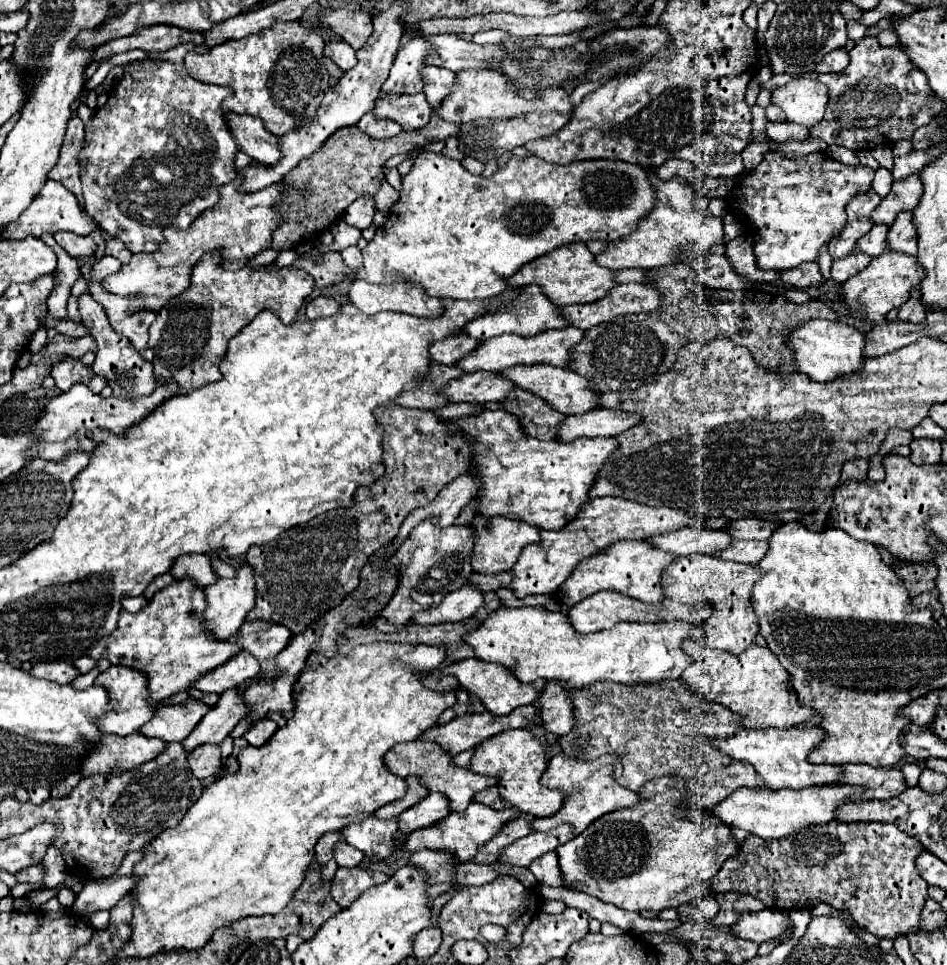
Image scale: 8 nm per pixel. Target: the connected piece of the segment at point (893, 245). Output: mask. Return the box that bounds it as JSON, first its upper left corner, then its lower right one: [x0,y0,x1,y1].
[889,211,917,255]

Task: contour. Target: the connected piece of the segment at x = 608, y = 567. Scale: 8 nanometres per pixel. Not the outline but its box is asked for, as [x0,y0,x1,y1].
[557,539,677,607]

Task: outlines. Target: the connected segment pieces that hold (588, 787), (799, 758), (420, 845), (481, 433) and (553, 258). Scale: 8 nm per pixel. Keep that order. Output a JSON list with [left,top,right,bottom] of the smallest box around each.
[[533,753,639,833],[717,727,845,789],[407,801,521,861],[455,411,619,529],[507,243,617,307]]

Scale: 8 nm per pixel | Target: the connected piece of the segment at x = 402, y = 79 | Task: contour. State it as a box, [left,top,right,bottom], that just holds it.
[383,33,433,93]

